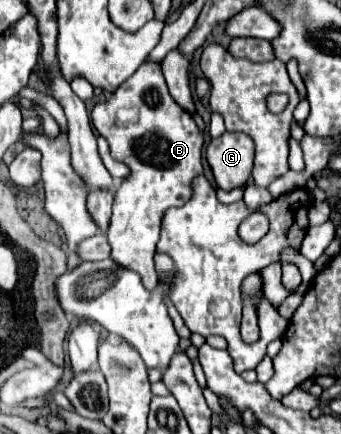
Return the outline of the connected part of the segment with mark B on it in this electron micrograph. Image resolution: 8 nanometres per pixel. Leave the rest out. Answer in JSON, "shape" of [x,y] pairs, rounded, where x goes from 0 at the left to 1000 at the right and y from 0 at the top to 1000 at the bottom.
{"shape":[[[413,147],[384,184],[367,184],[331,221],[267,258],[273,290],[314,318],[326,355],[384,387],[384,406],[337,442],[331,498],[314,530],[326,599],[413,636],[431,668],[455,664],[455,562],[472,498],[501,475],[537,475],[560,456],[560,415],[595,401],[595,309],[572,272],[496,217],[466,147]]]}

